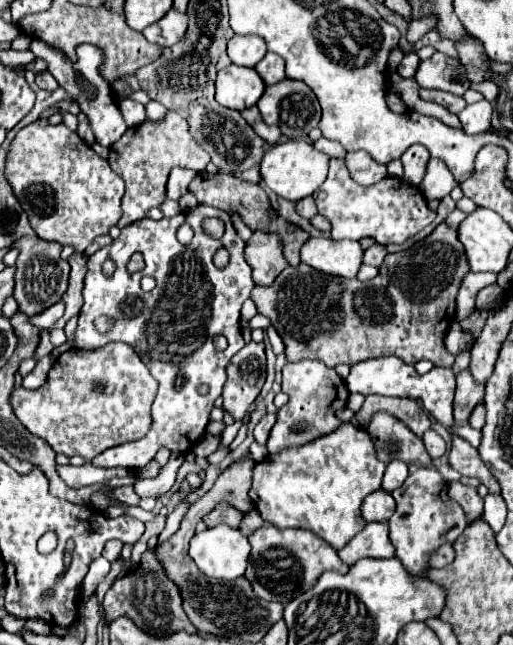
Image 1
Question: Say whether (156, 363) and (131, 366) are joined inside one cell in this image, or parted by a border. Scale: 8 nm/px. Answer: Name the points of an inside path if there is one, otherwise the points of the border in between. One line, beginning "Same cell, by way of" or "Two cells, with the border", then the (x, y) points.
Two cells, with the border (97, 348), (104, 347), (107, 343), (112, 342), (123, 342), (131, 345), (135, 353), (142, 358), (151, 375), (158, 381), (158, 391), (152, 404)

